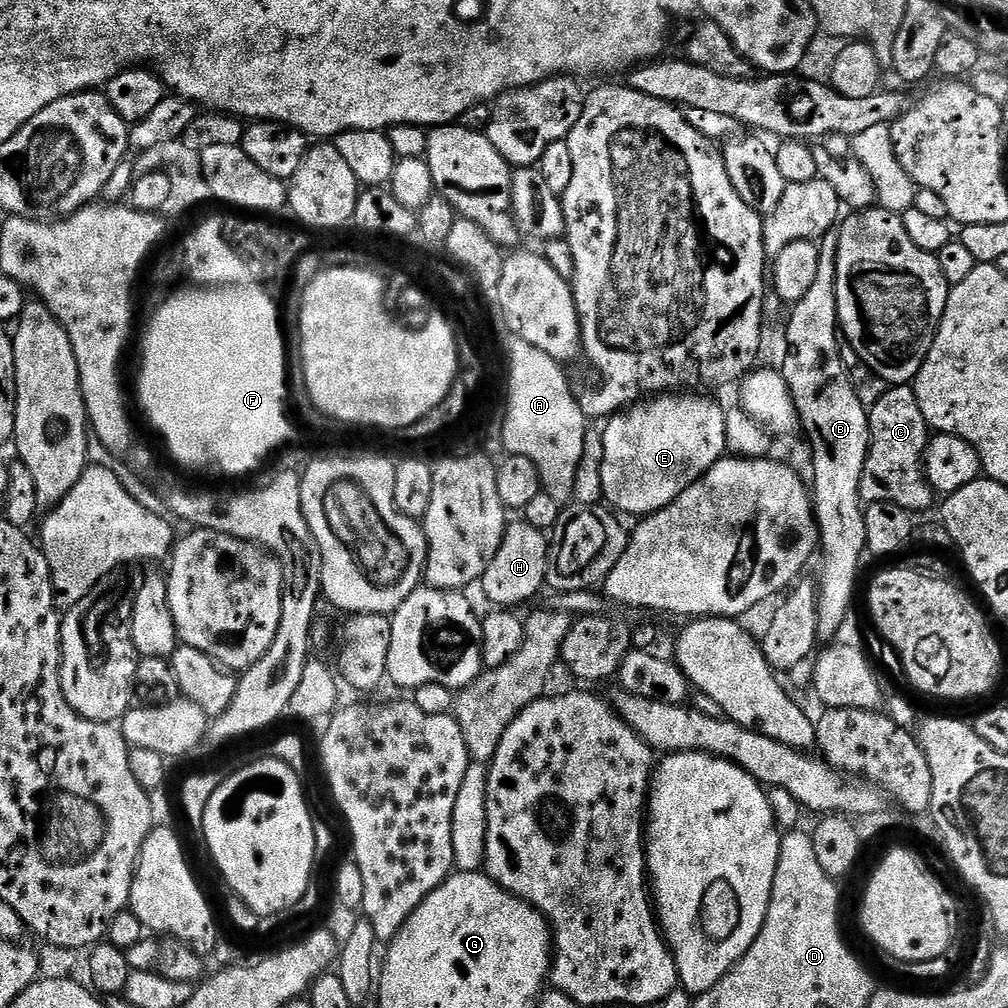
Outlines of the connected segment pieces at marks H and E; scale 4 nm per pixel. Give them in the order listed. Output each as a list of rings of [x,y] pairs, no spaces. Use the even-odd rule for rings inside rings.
[[[523,522],[509,523],[505,527],[502,546],[498,546],[498,554],[494,554],[490,566],[486,566],[478,581],[479,587],[484,587],[484,596],[492,606],[504,610],[515,609],[515,604],[524,604],[527,600],[534,599],[539,594],[540,587],[545,587],[550,563],[548,539],[545,533]]]
[[[656,394],[641,399],[623,412],[617,412],[603,425],[604,453],[600,456],[600,488],[609,500],[607,503],[617,513],[629,512],[635,518],[643,518],[670,506],[678,494],[705,476],[728,452],[726,408],[704,396],[707,395]]]

